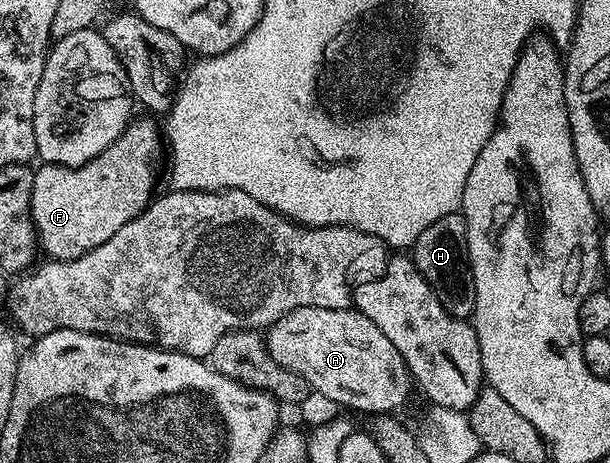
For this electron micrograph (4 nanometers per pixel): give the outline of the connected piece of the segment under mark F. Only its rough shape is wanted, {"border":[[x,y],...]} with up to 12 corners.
{"border":[[132,120],[79,169],[40,164],[31,221],[72,261],[151,204],[161,129]]}

